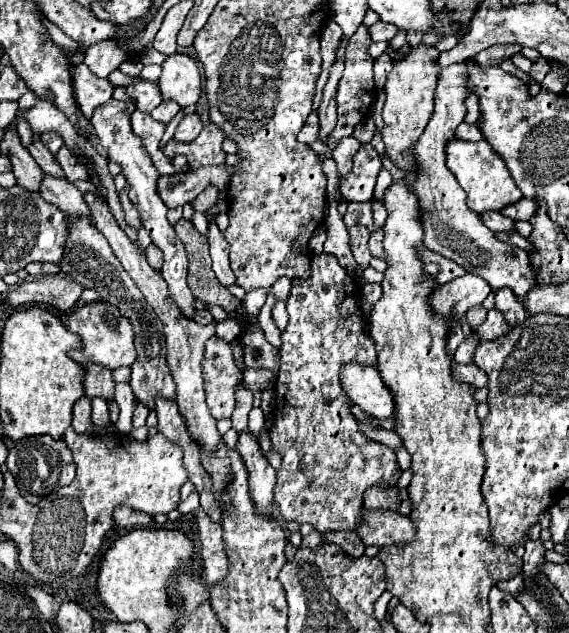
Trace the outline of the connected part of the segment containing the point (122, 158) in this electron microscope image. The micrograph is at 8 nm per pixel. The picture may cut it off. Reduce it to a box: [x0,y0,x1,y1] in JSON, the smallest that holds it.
[90,100,196,318]

